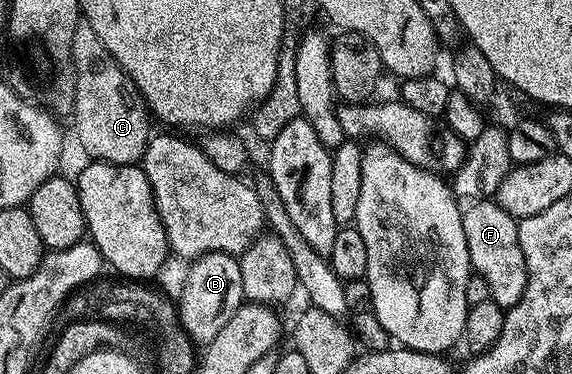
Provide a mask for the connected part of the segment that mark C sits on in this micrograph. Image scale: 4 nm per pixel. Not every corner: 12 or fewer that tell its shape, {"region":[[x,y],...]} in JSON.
{"region":[[78,22],[73,127],[88,158],[133,165],[151,112]]}

